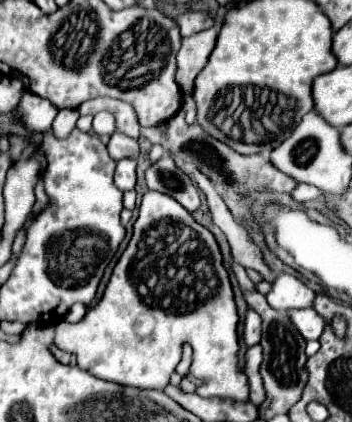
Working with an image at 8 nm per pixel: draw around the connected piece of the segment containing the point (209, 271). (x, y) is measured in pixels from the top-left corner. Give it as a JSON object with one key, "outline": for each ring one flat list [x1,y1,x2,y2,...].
{"outline":[[147,191,141,201,139,219,133,225,133,237,119,257,101,301,77,323,59,321,55,325,53,343,65,353,73,353,83,371,89,371,105,381,139,389,165,389,169,375,175,371,181,359,183,345,189,343,193,347,191,375,201,381,197,393,201,397,247,401,247,377,237,365,237,319,233,289,213,235,199,225,173,197]]}

